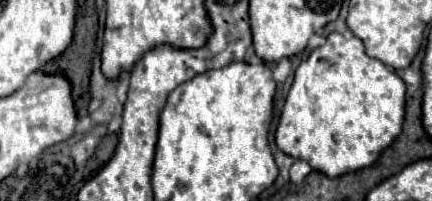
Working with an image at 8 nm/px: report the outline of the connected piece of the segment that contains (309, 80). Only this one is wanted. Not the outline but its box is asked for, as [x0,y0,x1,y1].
[276,33,406,177]

